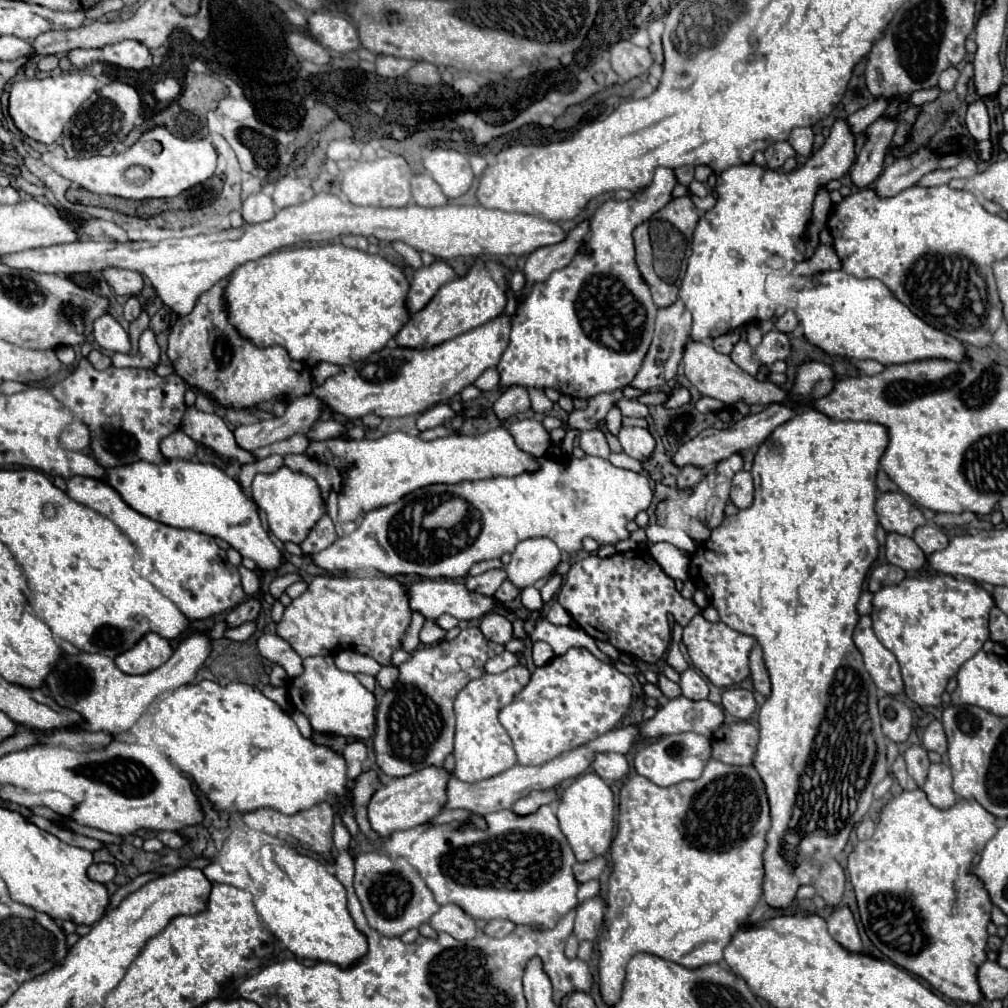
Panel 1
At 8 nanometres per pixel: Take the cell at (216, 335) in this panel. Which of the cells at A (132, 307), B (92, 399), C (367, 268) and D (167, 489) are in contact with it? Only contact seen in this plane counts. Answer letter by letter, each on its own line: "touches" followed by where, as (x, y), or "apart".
A: apart
B: touches (182, 378)
C: touches (251, 340)
D: apart

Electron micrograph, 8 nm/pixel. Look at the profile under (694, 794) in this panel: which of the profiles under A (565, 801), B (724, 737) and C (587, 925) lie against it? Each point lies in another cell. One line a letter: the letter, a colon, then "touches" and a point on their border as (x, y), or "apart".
A: touches (615, 824)
B: touches (726, 763)
C: touches (603, 921)

